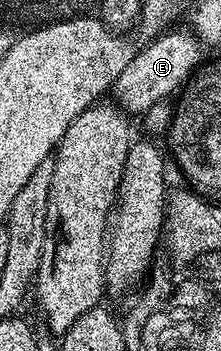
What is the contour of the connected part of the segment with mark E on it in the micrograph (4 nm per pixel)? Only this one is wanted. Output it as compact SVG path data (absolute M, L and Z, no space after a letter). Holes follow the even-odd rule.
M164 31L158 37L148 40L147 45L136 52L135 57L117 75L113 86L113 101L128 115L142 115L153 107L153 103L166 101L172 95L178 94L191 79L191 74L199 68L204 60L204 46L198 37L190 31L171 33ZM172 93L172 95L170 94Z

